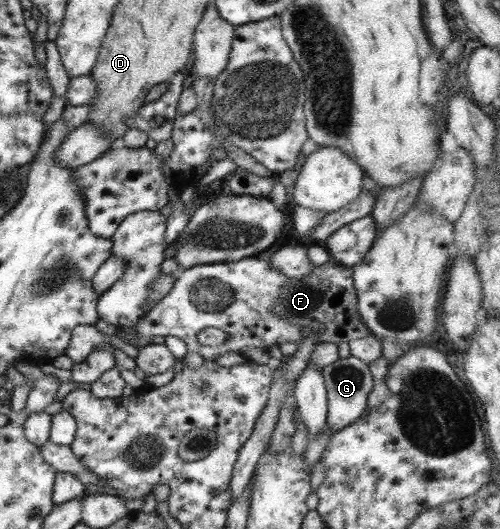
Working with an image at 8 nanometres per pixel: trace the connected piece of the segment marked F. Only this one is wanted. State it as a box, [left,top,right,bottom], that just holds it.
[273,259,371,344]

